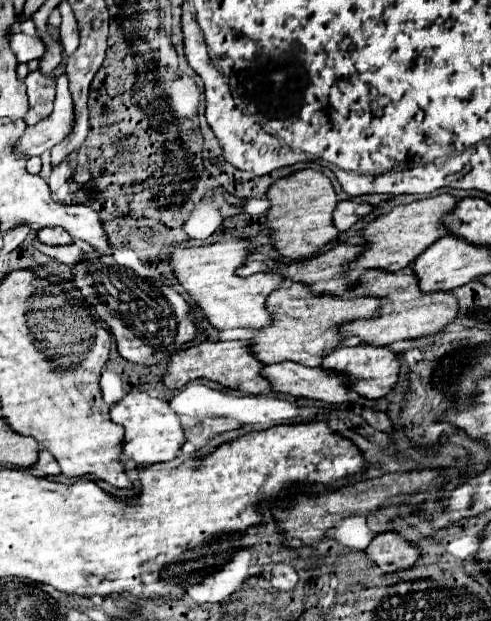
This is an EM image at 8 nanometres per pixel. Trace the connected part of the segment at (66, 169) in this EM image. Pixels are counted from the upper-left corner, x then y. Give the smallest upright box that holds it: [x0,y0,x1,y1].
[48,157,70,191]

